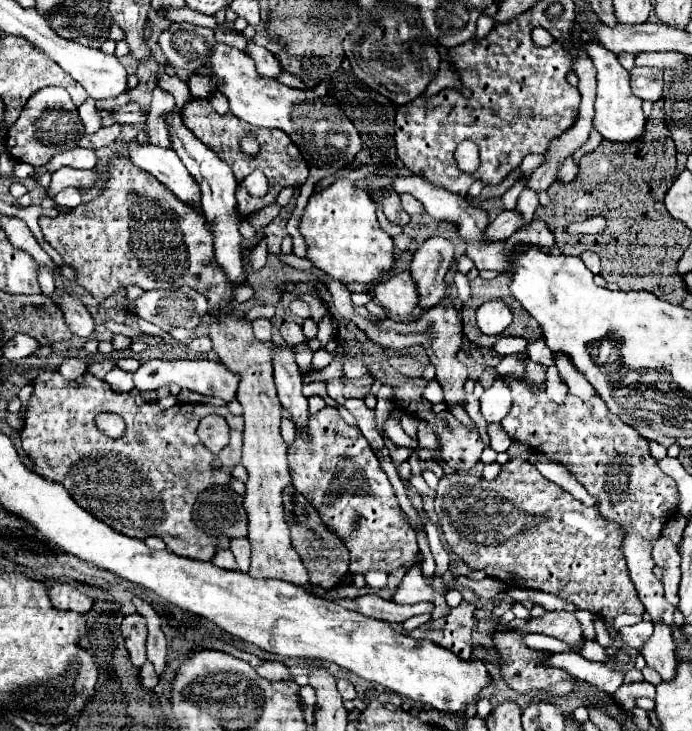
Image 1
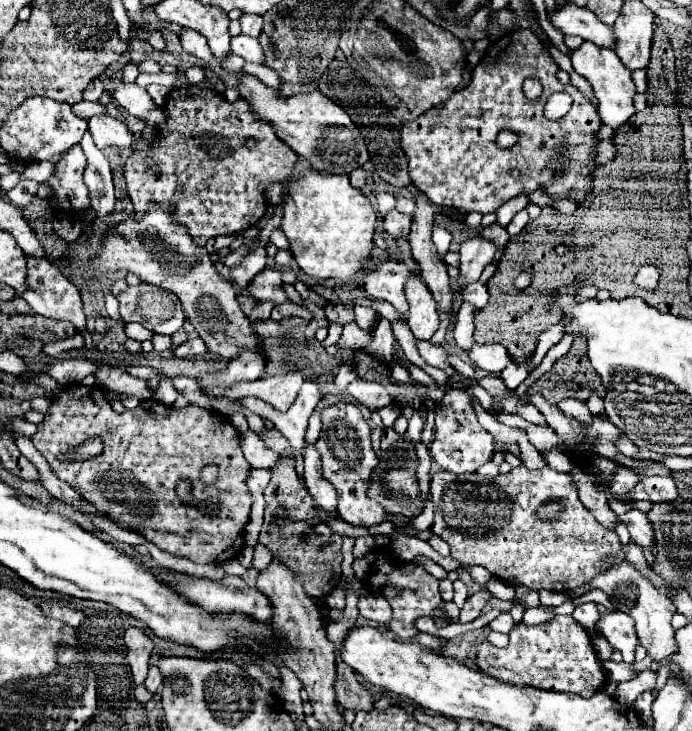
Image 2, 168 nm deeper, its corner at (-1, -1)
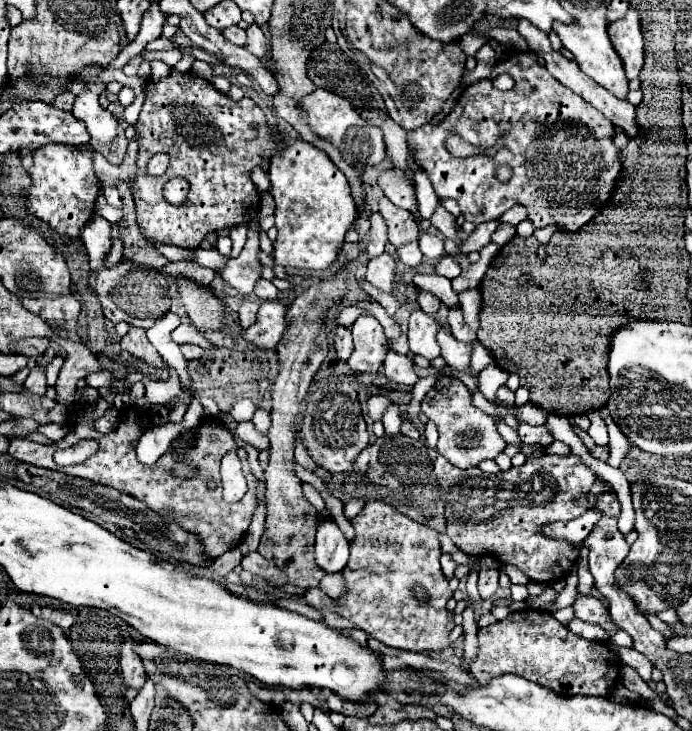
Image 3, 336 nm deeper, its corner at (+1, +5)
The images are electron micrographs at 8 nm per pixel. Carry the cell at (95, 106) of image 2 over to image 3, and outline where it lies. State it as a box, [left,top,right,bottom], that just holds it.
[51,92,75,112]

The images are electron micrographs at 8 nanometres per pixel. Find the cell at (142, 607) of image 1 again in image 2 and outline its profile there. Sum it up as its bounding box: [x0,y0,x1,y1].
[145,656,163,692]

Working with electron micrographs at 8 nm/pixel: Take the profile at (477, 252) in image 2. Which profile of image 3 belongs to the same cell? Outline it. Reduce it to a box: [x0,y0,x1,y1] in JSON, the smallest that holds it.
[447,308,475,344]

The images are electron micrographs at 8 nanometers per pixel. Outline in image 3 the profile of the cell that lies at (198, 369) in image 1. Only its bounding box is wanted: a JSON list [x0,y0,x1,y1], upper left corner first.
[245,300,287,348]

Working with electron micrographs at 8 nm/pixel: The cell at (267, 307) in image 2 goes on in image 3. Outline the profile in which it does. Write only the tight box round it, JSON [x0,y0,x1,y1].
[255,278,281,300]

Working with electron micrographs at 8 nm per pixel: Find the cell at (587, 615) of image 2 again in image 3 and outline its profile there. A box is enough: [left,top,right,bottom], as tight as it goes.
[577,548,593,595]

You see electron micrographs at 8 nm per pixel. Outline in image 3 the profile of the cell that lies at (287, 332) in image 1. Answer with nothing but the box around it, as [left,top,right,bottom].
[239,302,259,330]

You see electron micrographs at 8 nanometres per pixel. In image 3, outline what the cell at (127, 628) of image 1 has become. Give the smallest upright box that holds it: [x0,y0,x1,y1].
[119,640,147,690]

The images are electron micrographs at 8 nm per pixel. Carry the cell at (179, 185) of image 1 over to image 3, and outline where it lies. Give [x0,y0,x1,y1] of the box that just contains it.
[71,90,117,142]

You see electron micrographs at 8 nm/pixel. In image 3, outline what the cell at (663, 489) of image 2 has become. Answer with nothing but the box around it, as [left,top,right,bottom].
[543,508,601,544]

